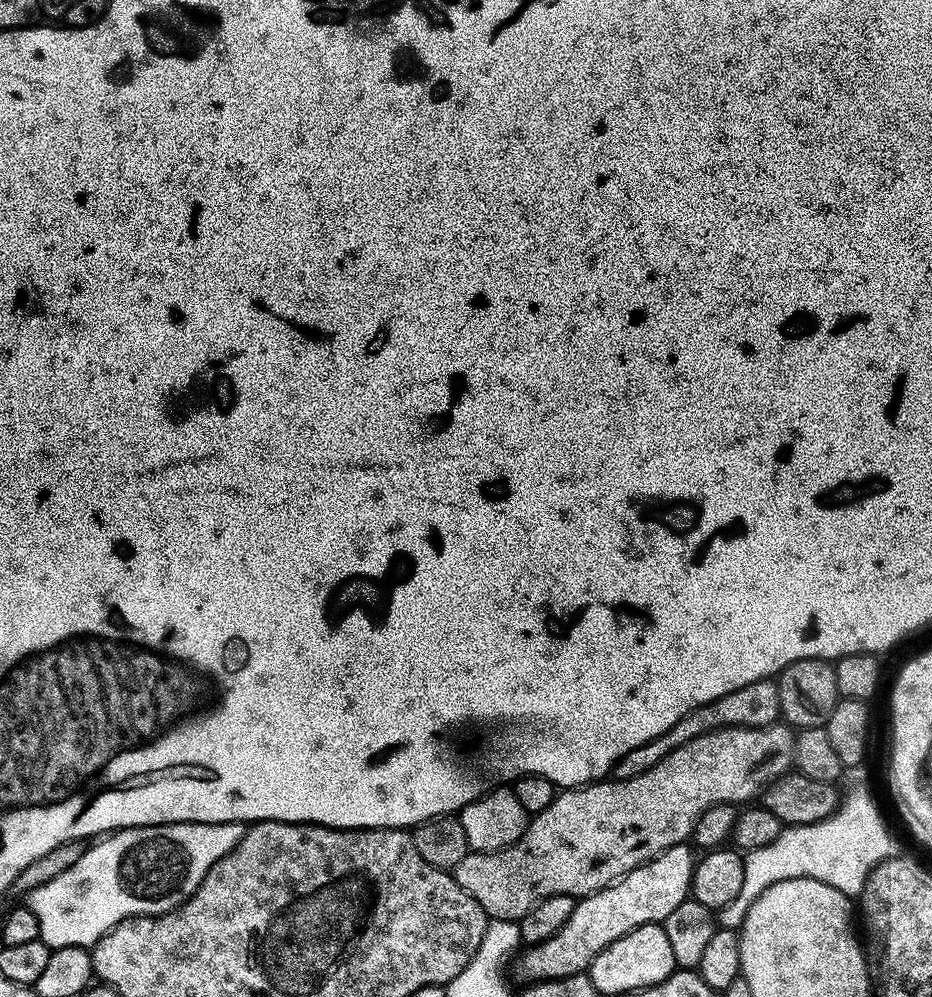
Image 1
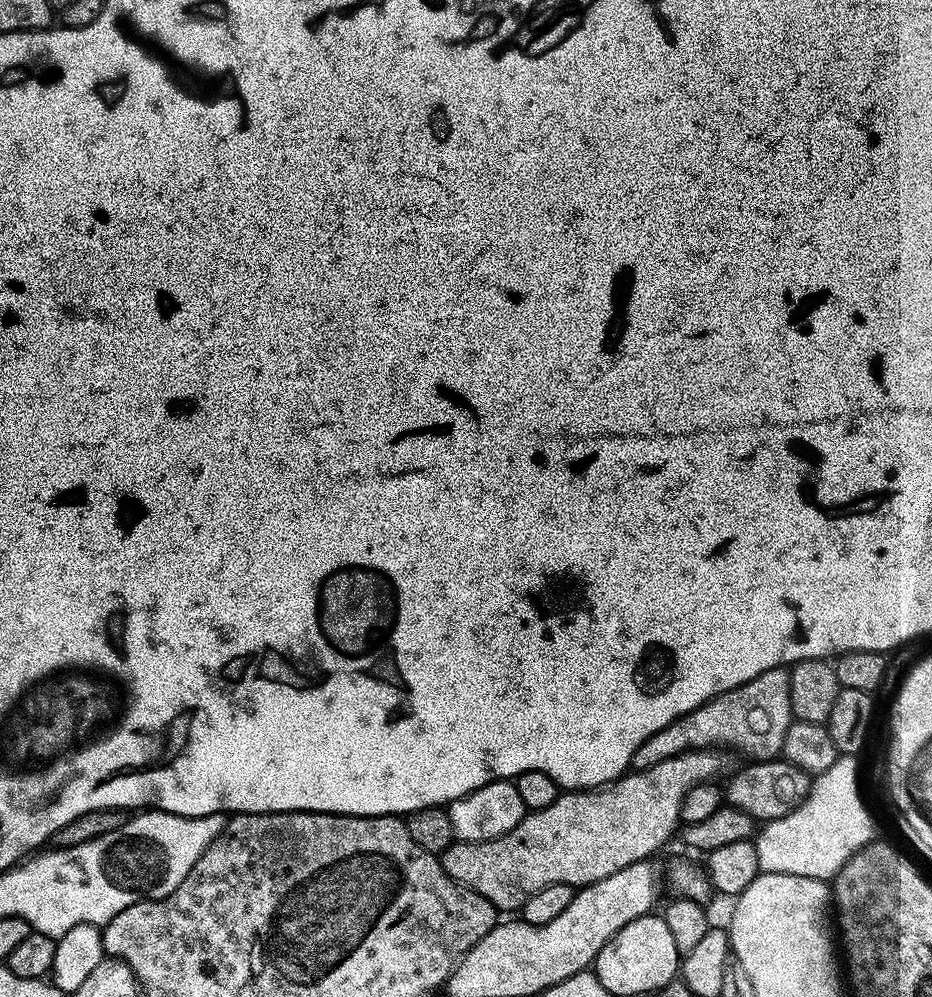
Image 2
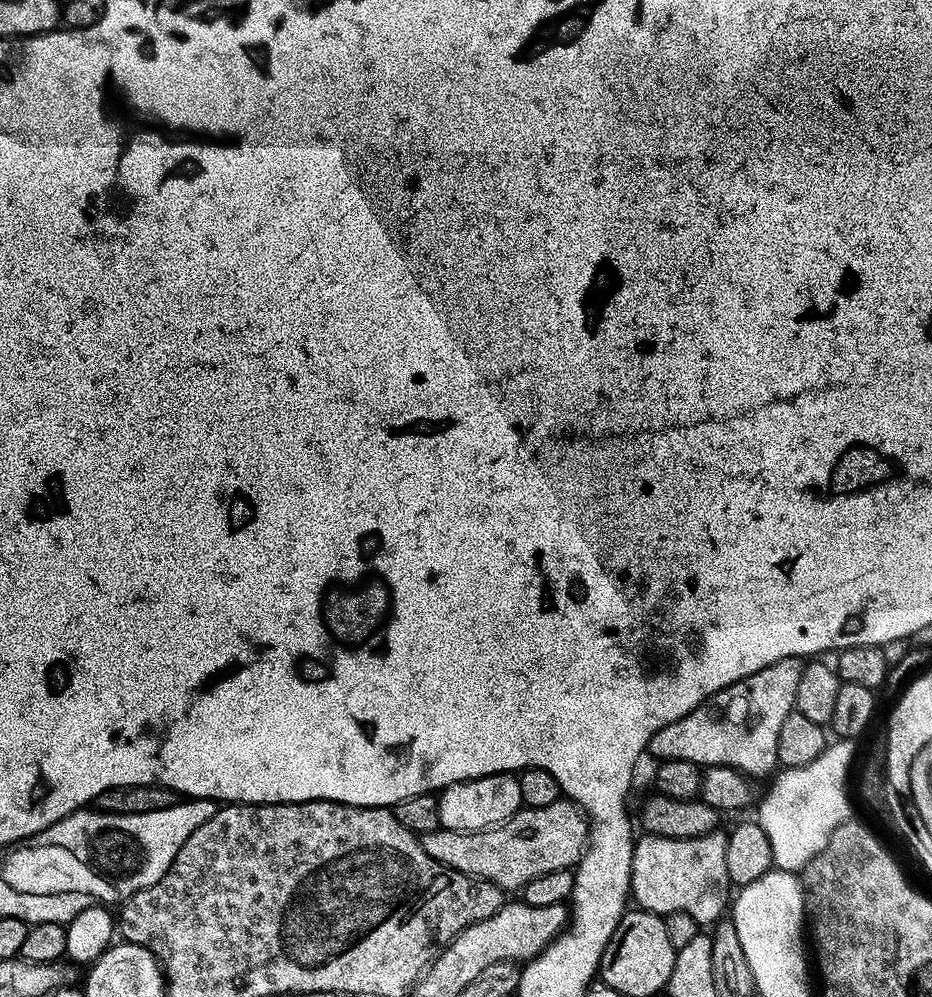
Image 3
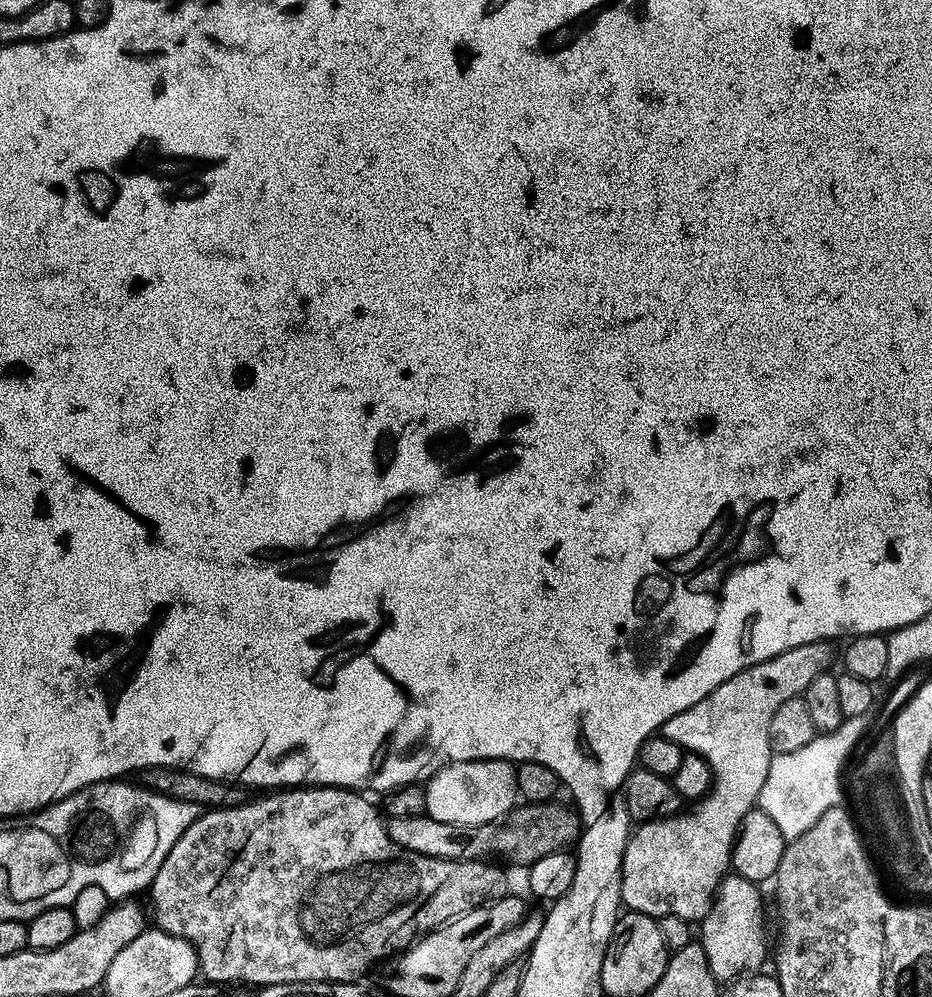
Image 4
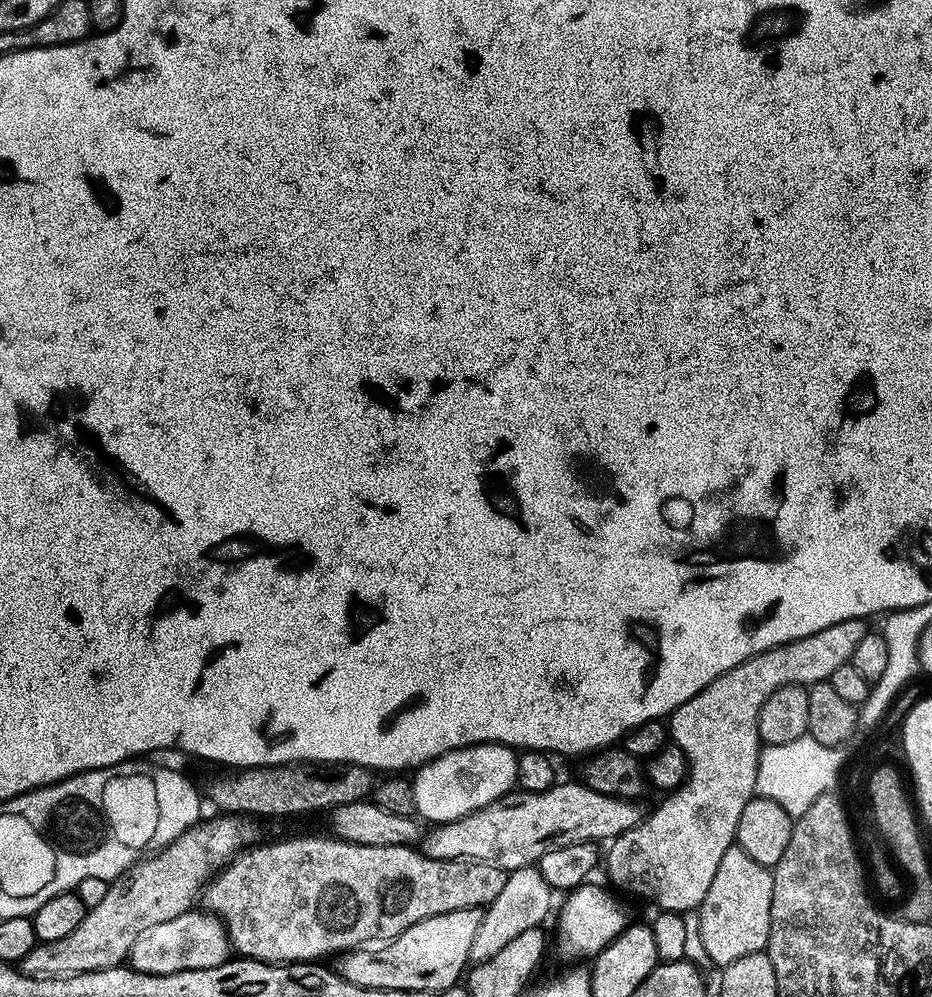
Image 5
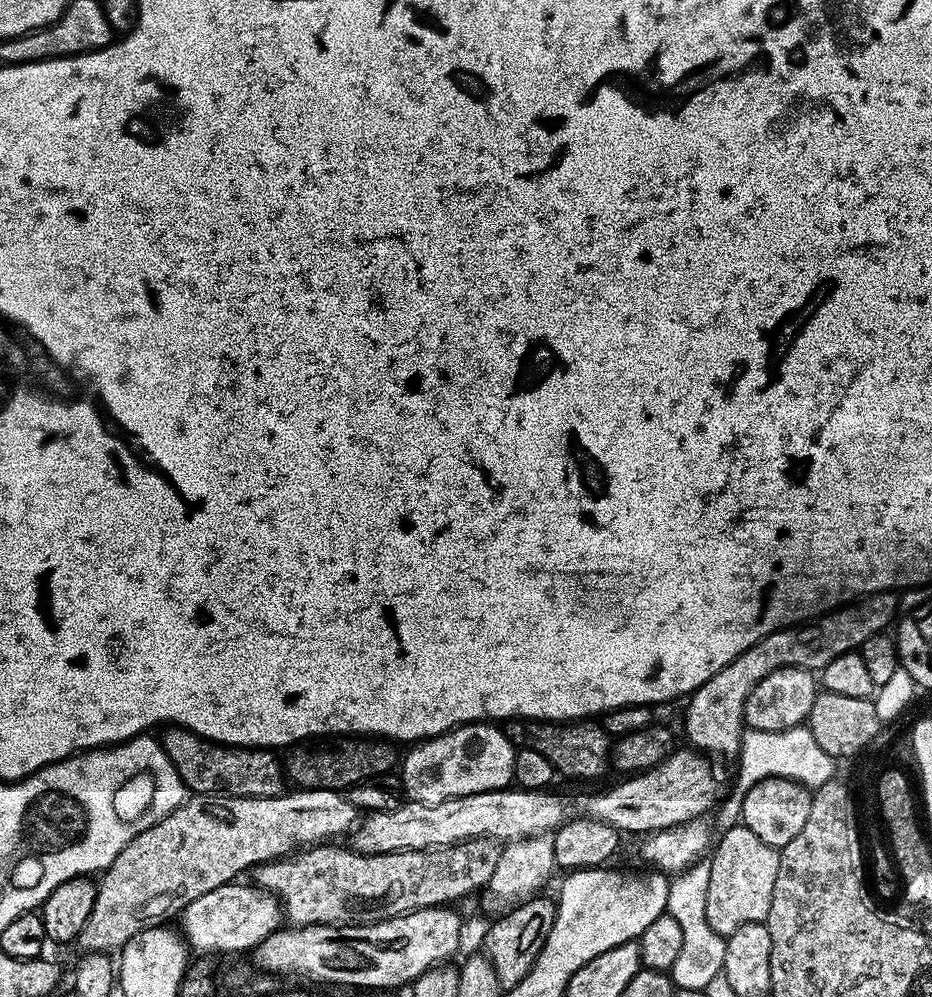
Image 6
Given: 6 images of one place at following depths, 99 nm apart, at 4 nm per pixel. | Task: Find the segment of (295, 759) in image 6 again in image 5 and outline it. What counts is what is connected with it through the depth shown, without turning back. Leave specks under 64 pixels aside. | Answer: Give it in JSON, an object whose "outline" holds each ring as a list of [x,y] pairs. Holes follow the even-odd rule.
{"outline":[[[301,762],[298,764],[278,764],[275,768],[245,768],[243,770],[232,770],[227,773],[229,776],[216,776],[208,784],[208,792],[206,788],[206,800],[213,804],[216,808],[221,808],[221,813],[224,814],[245,814],[246,816],[256,818],[258,816],[284,816],[287,812],[320,812],[331,810],[340,804],[353,804],[359,800],[368,800],[374,792],[374,773],[371,768],[363,768],[357,764],[334,764],[331,766],[309,766],[307,763]]]}

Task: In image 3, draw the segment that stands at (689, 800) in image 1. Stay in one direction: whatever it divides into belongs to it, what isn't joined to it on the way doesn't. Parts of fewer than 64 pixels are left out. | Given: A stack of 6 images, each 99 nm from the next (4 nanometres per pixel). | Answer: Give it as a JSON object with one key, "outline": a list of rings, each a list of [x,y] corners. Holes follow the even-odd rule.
{"outline":[[[567,798],[550,802],[550,806],[541,808],[523,807],[506,822],[497,824],[495,828],[483,828],[481,832],[459,832],[449,828],[437,828],[434,832],[426,832],[420,836],[420,845],[430,858],[450,866],[467,876],[475,876],[478,880],[494,882],[503,888],[505,893],[523,890],[528,883],[542,874],[554,870],[572,868],[579,864],[580,857],[588,848],[588,820],[577,805]]]}

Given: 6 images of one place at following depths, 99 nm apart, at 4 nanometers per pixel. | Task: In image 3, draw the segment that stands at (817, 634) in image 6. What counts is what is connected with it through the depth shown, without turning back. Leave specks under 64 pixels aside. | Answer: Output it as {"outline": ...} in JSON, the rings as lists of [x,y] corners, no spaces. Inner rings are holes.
{"outline":[[[799,656],[782,658],[714,694],[690,714],[662,726],[646,749],[657,761],[693,760],[701,766],[724,765],[736,768],[748,778],[775,773],[778,768],[778,733],[782,722],[794,711],[798,678],[805,661]],[[717,830],[698,838],[666,838],[647,834],[641,837],[632,845],[631,899],[635,903],[637,900],[640,903],[637,905],[646,912],[685,912],[700,926],[719,921],[730,904],[730,881],[726,870],[727,835]]]}

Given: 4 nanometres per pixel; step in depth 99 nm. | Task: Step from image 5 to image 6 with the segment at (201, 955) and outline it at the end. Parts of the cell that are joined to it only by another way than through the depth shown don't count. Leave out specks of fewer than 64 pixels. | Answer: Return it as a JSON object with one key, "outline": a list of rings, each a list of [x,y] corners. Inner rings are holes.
{"outline":[[[233,882],[194,898],[182,913],[183,935],[197,953],[216,954],[220,952],[244,952],[255,949],[281,923],[282,912],[272,908],[273,893],[264,888],[251,888],[248,884]],[[272,895],[272,896],[271,896]],[[277,923],[277,924],[276,924]],[[188,935],[188,936],[187,936]],[[196,948],[197,950],[196,950]],[[220,951],[220,952],[219,952]]]}

